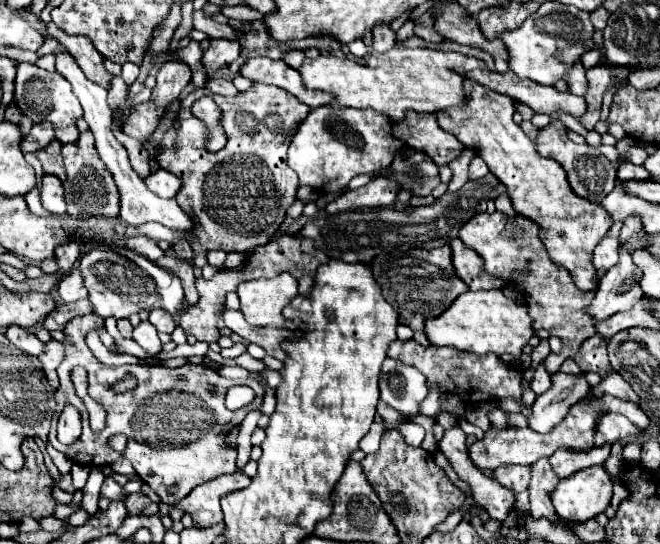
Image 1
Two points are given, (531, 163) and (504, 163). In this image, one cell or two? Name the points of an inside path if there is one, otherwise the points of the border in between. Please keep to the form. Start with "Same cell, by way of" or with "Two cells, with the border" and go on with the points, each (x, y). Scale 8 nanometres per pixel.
Same cell, by way of (508, 160)

